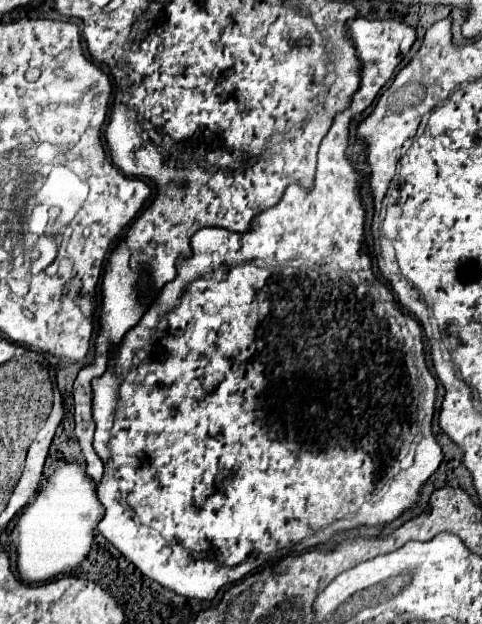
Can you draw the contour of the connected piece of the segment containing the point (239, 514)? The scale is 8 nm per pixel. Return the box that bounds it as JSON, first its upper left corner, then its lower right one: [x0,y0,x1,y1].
[92,18,444,600]

